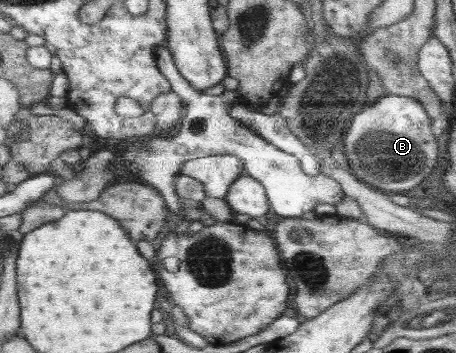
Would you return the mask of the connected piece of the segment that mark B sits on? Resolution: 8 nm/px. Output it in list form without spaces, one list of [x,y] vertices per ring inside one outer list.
[[[389,94],[384,99],[376,101],[374,105],[366,107],[362,113],[358,113],[350,124],[350,129],[344,137],[345,155],[349,159],[347,170],[354,173],[360,181],[378,187],[380,192],[396,194],[414,189],[430,175],[436,165],[438,142],[431,131],[431,119],[419,101],[406,96]]]

